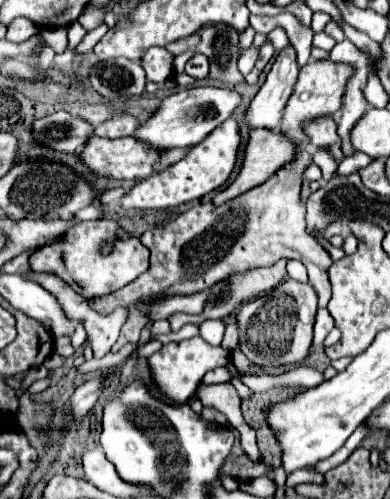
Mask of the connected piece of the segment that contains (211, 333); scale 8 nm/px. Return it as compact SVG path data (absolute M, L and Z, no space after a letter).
M204 320L200 324L200 336L210 344L210 346L220 346L222 336L224 336L226 324L222 320Z

